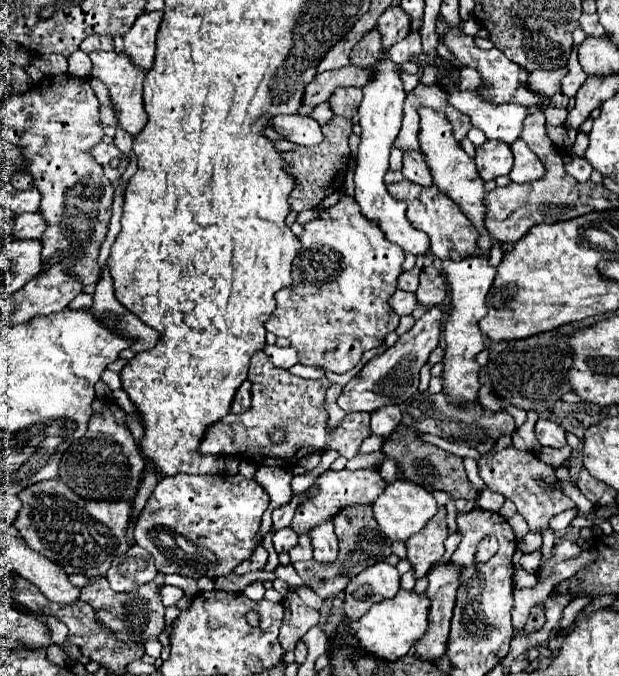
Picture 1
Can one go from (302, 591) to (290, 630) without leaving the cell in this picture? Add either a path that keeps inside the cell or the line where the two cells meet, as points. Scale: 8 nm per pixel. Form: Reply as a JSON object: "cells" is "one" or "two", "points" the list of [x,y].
{"cells":"two","points":[[293,589],[306,606],[315,608],[320,612]]}

